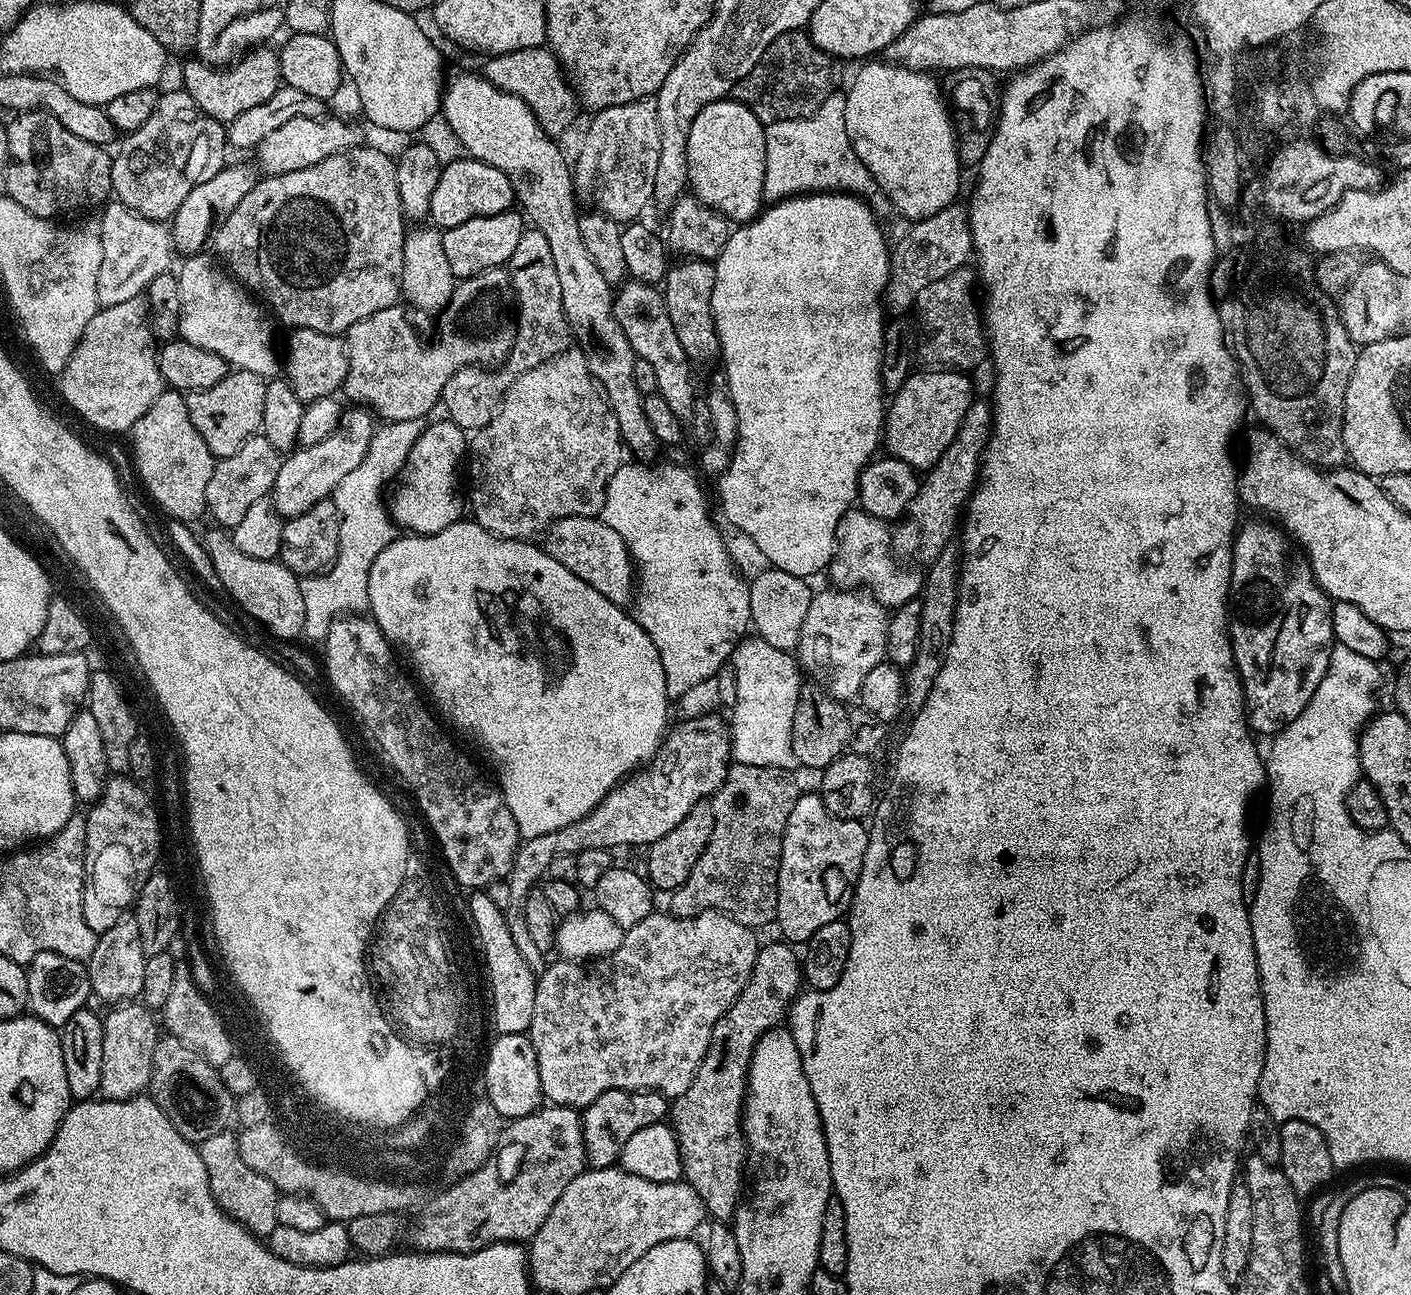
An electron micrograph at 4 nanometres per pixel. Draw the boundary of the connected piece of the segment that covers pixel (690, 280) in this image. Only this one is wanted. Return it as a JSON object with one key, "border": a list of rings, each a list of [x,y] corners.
{"border":[[[684,258],[676,263],[669,267],[662,285],[666,314],[670,314],[670,322],[678,334],[678,342],[682,342],[682,350],[686,350],[688,359],[693,365],[700,366],[707,360],[715,361],[720,354],[720,340],[716,336],[716,323],[712,313],[712,291],[716,266],[710,260],[691,258]]]}

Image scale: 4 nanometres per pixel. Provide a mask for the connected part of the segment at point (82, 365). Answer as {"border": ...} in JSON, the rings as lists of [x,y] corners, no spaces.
{"border":[[[137,298],[130,302],[118,302],[118,306],[103,306],[90,318],[74,354],[66,362],[64,371],[59,373],[60,392],[64,400],[85,420],[104,432],[127,433],[150,410],[152,403],[165,391],[166,385],[156,361],[158,341],[148,323],[148,305]]]}

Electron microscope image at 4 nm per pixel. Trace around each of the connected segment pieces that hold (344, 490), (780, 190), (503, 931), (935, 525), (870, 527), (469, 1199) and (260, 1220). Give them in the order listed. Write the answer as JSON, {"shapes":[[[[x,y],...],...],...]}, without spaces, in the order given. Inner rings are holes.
{"shapes":[[[[406,418],[406,422],[389,420],[381,423],[373,431],[370,446],[366,450],[366,456],[362,458],[362,462],[358,462],[358,466],[354,466],[354,470],[350,470],[350,474],[346,474],[346,478],[342,478],[342,482],[338,482],[338,486],[333,490],[330,498],[336,503],[336,509],[340,515],[340,549],[338,558],[327,572],[319,576],[305,576],[300,580],[302,606],[304,607],[303,635],[305,637],[309,636],[316,642],[323,641],[328,634],[328,627],[332,625],[332,621],[337,616],[363,609],[367,605],[370,566],[374,566],[374,558],[378,558],[378,554],[382,554],[382,550],[386,550],[386,546],[390,546],[390,542],[395,540],[398,535],[398,528],[390,515],[386,496],[383,496],[384,483],[387,480],[395,481],[399,477],[414,442],[424,433],[425,427],[425,421],[418,418]]],[[[837,90],[829,94],[826,102],[806,118],[774,122],[765,127],[766,178],[764,199],[779,202],[801,194],[814,192],[849,192],[862,200],[871,201],[878,189],[870,170],[862,166],[862,158],[850,146],[846,134],[846,98]]],[[[476,890],[469,896],[472,897],[467,897],[466,903],[470,924],[474,929],[478,948],[481,948],[479,951],[482,953],[482,964],[486,969],[486,988],[490,993],[491,1027],[493,1029],[496,1027],[495,1031],[502,1036],[527,1033],[530,1018],[534,1018],[537,973],[532,972],[530,966],[526,966],[526,958],[518,954],[518,946],[514,946],[510,926],[506,924],[504,909],[490,902],[487,891]],[[478,939],[480,939],[480,944]],[[490,991],[492,991],[492,996]]],[[[973,399],[972,404],[966,410],[962,422],[958,426],[958,434],[934,467],[927,469],[923,477],[919,490],[916,491],[916,497],[912,499],[910,517],[916,523],[916,528],[920,531],[920,544],[924,547],[924,552],[928,558],[934,558],[945,546],[953,539],[952,535],[957,535],[958,525],[962,520],[962,513],[965,511],[969,496],[972,495],[973,488],[976,487],[976,481],[980,475],[980,466],[984,458],[984,450],[988,446],[988,439],[992,437],[992,405],[987,399]]],[[[853,506],[838,522],[836,552],[826,569],[831,583],[838,588],[867,590],[883,608],[895,610],[906,602],[917,599],[924,590],[925,573],[911,568],[896,553],[892,532],[885,521],[866,514],[863,508]]],[[[560,1104],[551,1106],[541,1106],[535,1112],[528,1116],[523,1116],[517,1120],[511,1121],[503,1129],[500,1135],[499,1143],[495,1147],[495,1156],[491,1162],[484,1163],[480,1169],[474,1170],[472,1173],[459,1177],[449,1186],[445,1192],[440,1192],[432,1201],[429,1199],[423,1205],[424,1213],[416,1220],[416,1225],[412,1229],[407,1229],[406,1240],[408,1240],[413,1249],[417,1252],[477,1252],[491,1244],[507,1244],[509,1242],[528,1242],[532,1237],[538,1234],[538,1230],[542,1226],[542,1222],[546,1222],[546,1218],[550,1214],[550,1210],[554,1210],[554,1202],[558,1202],[558,1198],[562,1198],[562,1190],[566,1190],[566,1186],[570,1186],[570,1182],[574,1182],[574,1178],[579,1176],[586,1168],[586,1157],[584,1154],[584,1131],[582,1130],[582,1116],[577,1109],[564,1108]]],[[[225,1130],[199,1141],[200,1157],[210,1182],[210,1194],[214,1194],[218,1206],[227,1216],[234,1218],[257,1238],[266,1238],[278,1224],[281,1193],[274,1182],[270,1182],[270,1178],[258,1174],[258,1170],[250,1170],[250,1166],[242,1162],[236,1137],[235,1131]]]]}

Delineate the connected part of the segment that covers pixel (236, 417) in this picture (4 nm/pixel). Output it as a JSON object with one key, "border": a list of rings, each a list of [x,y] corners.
{"border":[[[232,370],[220,382],[214,382],[214,386],[184,396],[190,422],[194,422],[194,430],[202,434],[202,442],[206,442],[213,457],[234,454],[240,449],[242,442],[260,432],[267,385],[268,380],[265,377],[253,372]]]}

